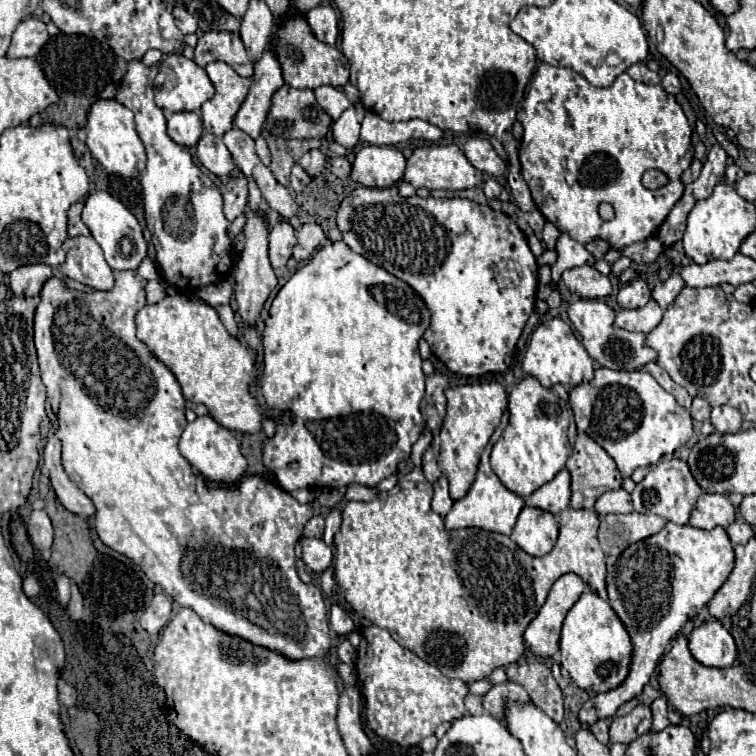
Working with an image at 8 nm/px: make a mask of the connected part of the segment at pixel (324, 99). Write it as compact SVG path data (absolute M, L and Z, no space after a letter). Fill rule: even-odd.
M319 86L319 88L315 90L315 98L317 98L319 106L321 106L333 120L337 120L337 118L341 116L341 112L351 106L351 102L347 100L347 96L345 96L341 90L333 88L333 86Z

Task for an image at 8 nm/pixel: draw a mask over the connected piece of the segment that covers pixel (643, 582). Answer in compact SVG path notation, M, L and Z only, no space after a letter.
M667 522L661 532L631 544L615 566L615 576L607 582L609 604L625 624L633 640L633 662L627 680L611 690L597 694L587 700L579 712L579 722L589 728L603 718L613 718L617 708L631 698L639 696L643 686L649 682L657 668L659 658L665 654L667 644L691 620L715 592L725 584L733 570L733 546L725 528L717 526L713 530L693 528L691 524L677 526Z

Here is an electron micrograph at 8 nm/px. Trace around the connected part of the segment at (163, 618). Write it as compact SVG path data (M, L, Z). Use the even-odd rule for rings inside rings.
M157 590L153 594L151 604L141 614L139 622L149 634L159 634L161 628L165 628L165 624L169 622L169 618L171 618L171 600L167 598L167 594Z

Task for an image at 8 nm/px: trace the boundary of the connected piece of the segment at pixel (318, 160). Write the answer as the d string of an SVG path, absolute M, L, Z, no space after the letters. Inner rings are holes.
M311 150L305 156L301 156L299 166L303 166L307 170L307 174L311 174L311 176L319 176L323 166L325 166L325 162L327 160L325 160L325 156L319 150Z

